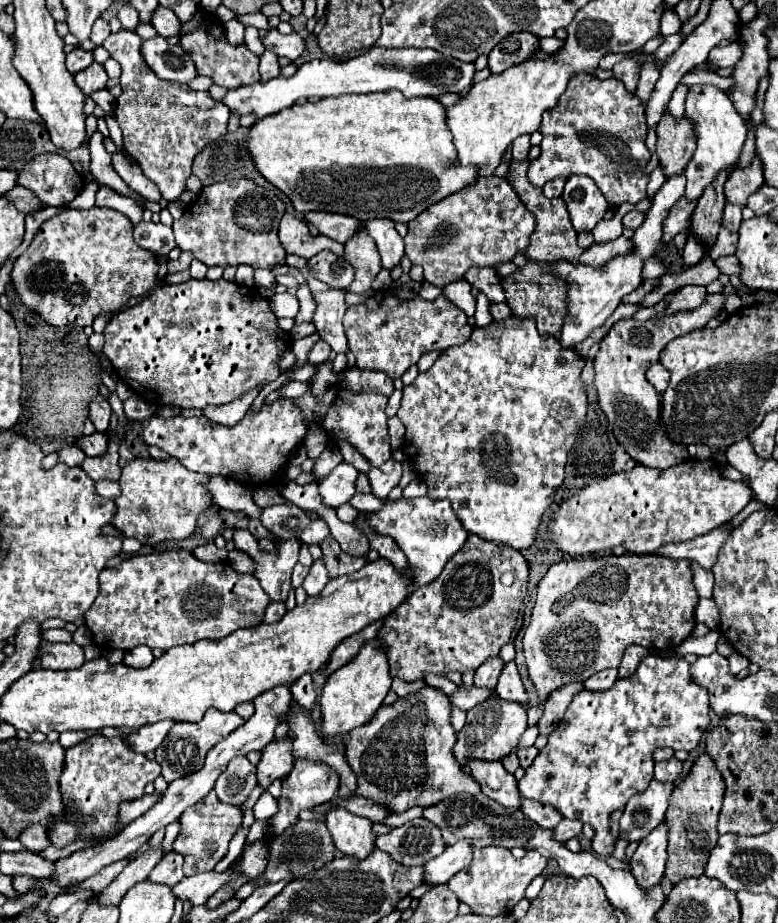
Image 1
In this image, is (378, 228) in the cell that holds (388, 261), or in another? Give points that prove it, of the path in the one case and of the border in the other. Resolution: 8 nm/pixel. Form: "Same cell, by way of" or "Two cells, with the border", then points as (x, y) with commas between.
Same cell, by way of (384, 243)

